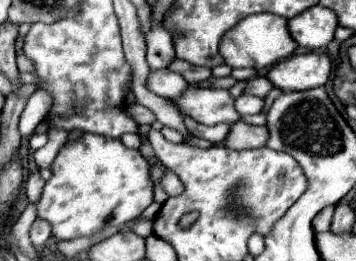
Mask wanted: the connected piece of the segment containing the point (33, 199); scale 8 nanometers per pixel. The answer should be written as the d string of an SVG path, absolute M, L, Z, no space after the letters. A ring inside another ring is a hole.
M32 172L26 182L26 196L28 196L30 204L36 204L40 200L42 188L44 188L44 180L38 176L38 172Z

